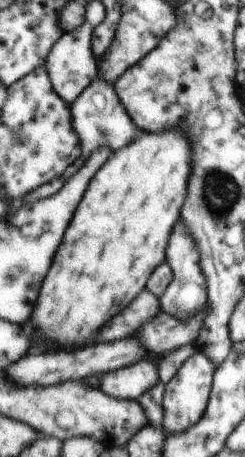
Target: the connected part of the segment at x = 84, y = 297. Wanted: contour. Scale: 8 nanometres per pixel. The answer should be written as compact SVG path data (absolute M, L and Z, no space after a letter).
M140 130L136 138L131 146L112 152L113 158L106 160L93 176L53 257L53 266L45 275L37 306L30 316L33 328L41 340L45 338L45 342L53 340L67 350L95 342L99 328L135 300L135 296L145 288L149 276L166 260L168 238L180 219L187 196L191 146L187 144L185 134L175 130L159 136Z

